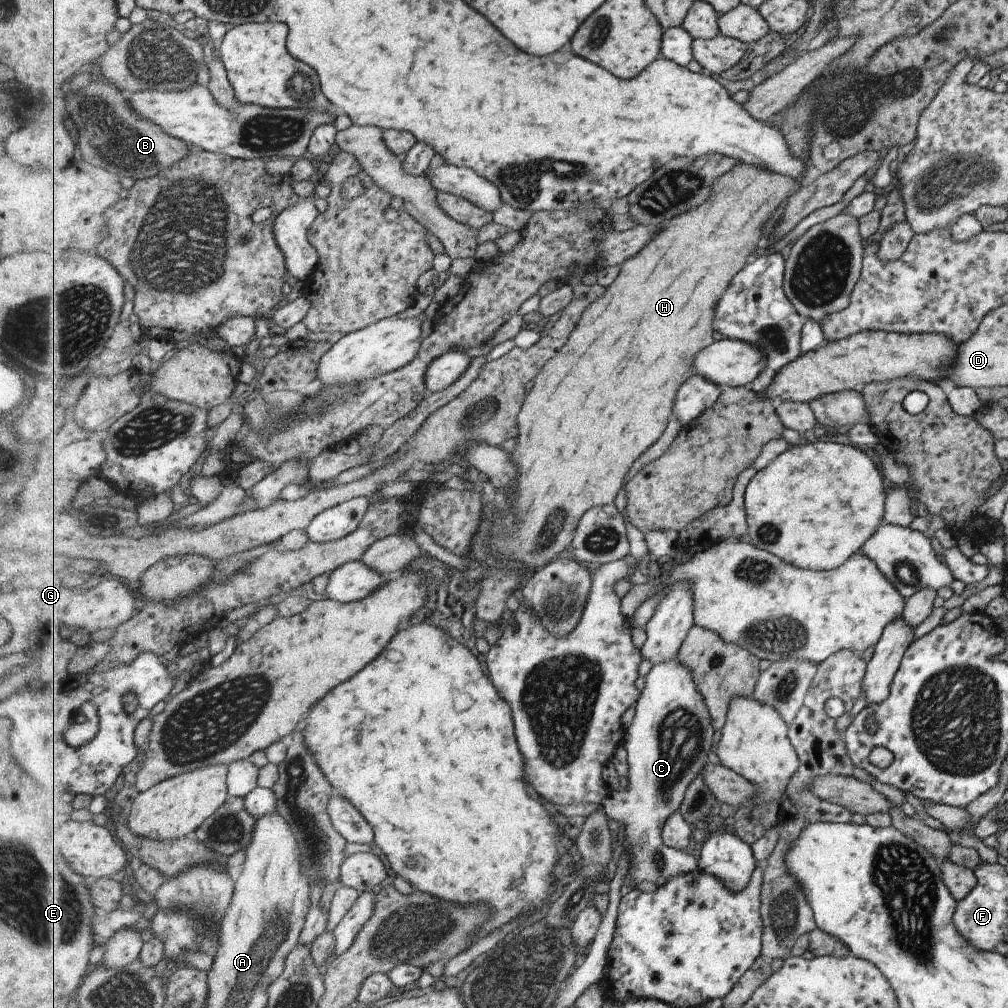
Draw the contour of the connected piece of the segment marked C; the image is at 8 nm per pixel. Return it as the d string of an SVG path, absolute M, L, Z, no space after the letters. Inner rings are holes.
M679 656L654 664L646 676L646 684L636 704L636 713L632 723L626 731L624 744L627 752L628 772L627 788L618 788L610 792L609 797L602 802L609 819L614 825L623 827L623 852L631 852L633 862L629 864L622 894L626 893L633 883L641 882L659 884L689 872L700 870L700 863L689 852L679 852L665 844L663 828L665 822L681 808L687 789L691 783L707 768L709 758L707 754L715 742L715 727L706 698L697 690L693 671L679 660Z

